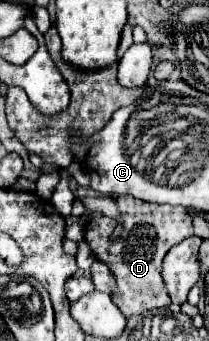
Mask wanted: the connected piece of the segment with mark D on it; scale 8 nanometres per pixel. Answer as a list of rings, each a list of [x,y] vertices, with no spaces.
[[[121,195],[115,199],[121,217],[123,217],[123,233],[119,241],[109,241],[109,235],[117,227],[117,221],[111,217],[97,217],[87,223],[85,229],[85,241],[89,243],[91,251],[99,261],[103,261],[109,271],[115,277],[117,289],[111,295],[115,305],[121,309],[125,317],[131,317],[135,313],[143,313],[145,309],[159,309],[169,307],[171,299],[165,291],[163,279],[161,279],[161,263],[167,251],[181,243],[183,239],[193,235],[191,215],[183,207],[171,207],[171,205],[157,205],[157,203],[145,203],[127,195]]]

